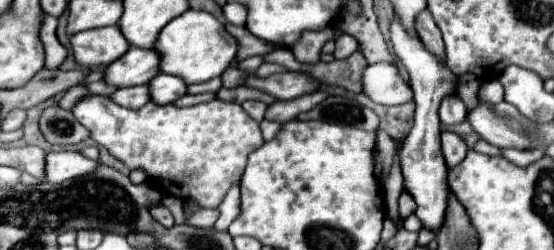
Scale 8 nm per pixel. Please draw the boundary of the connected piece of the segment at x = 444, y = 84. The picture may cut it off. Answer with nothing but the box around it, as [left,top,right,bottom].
[391,19,457,231]

